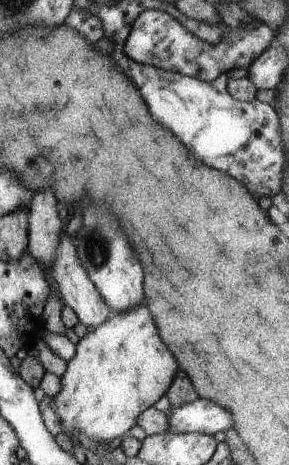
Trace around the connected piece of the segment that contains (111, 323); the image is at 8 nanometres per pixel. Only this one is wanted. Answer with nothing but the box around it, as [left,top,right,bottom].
[52,304,177,441]

